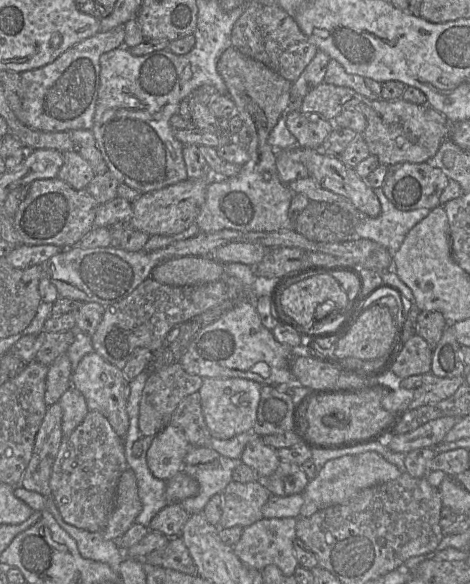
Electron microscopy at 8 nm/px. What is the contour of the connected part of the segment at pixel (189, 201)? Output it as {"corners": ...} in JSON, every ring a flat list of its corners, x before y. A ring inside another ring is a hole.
{"corners":[[188,178,160,190,141,194,132,204,132,215,127,223,149,236,173,236,195,224,206,199,209,179]]}

